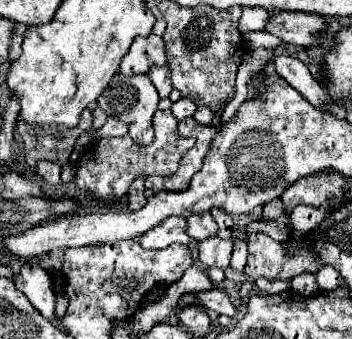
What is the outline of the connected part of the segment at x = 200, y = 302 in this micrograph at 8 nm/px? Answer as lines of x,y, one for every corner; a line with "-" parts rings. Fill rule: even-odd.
218,288
212,290
204,290
204,292
196,292
194,294
194,306
202,306
206,310
214,310
216,314
226,314
230,318
236,316
236,308
230,302
230,296

